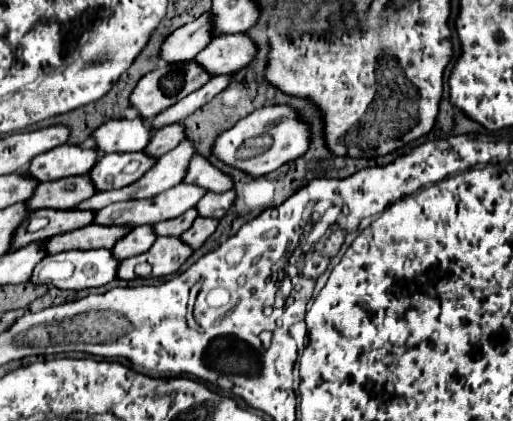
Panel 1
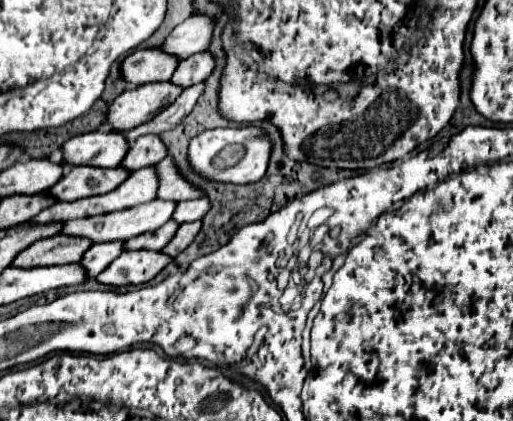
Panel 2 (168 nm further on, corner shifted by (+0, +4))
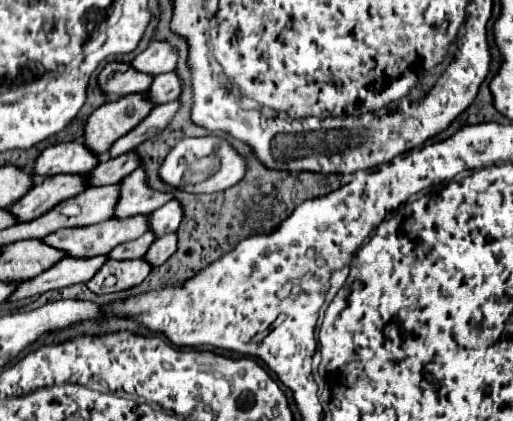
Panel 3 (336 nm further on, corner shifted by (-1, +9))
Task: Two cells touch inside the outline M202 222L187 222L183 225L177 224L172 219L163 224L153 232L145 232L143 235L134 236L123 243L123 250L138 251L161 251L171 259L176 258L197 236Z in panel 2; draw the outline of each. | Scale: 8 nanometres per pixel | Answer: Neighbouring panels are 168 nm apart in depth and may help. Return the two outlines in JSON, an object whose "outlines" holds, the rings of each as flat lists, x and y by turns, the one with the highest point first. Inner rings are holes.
{"outlines":[[[170,219,163,224,162,228,130,238,126,243,123,243,123,250,125,252,138,250,160,251,173,239,179,226,180,224]],[[199,220,180,225,173,239,171,239,160,251,166,256,171,257,171,259,176,258,187,246,189,246,189,244,191,244,191,242,193,242,201,226,202,222]]]}

